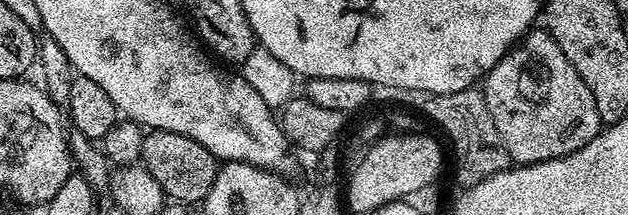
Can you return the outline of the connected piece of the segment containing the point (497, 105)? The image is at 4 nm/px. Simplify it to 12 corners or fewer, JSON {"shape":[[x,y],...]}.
{"shape":[[545,30],[480,91],[515,165],[580,150],[603,127]]}

